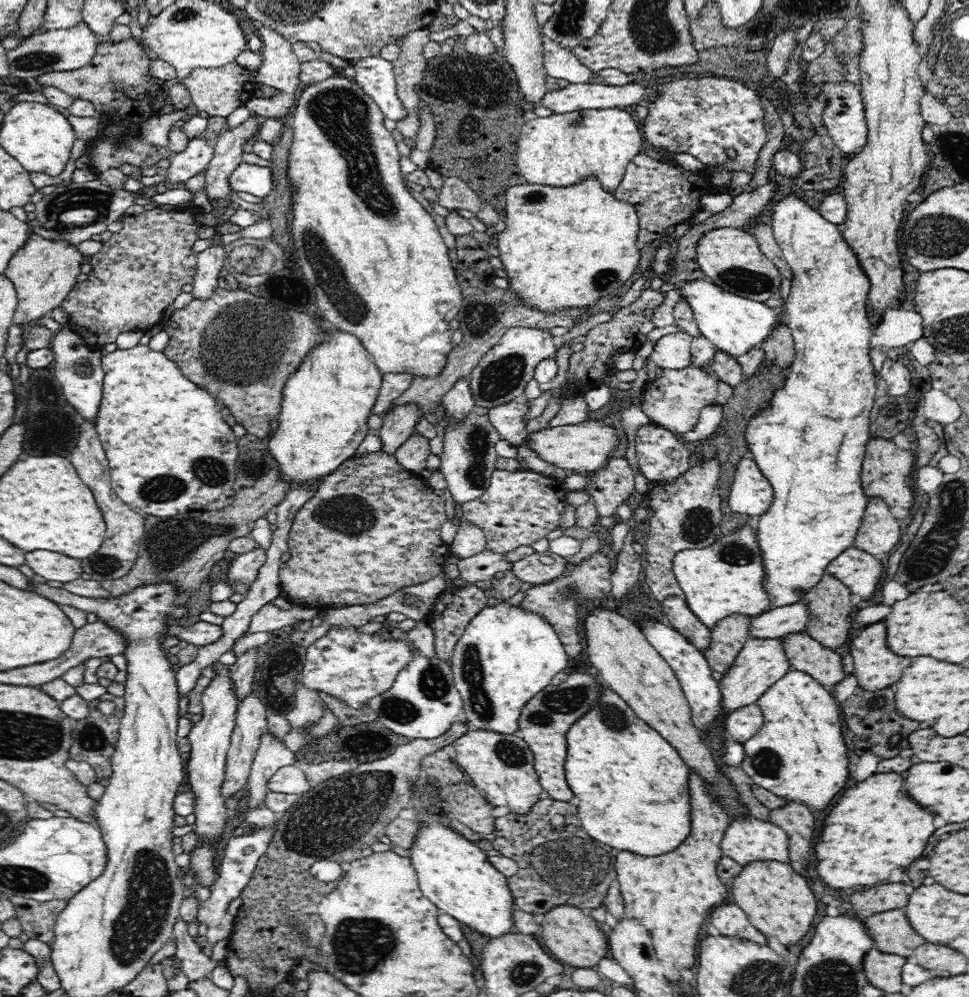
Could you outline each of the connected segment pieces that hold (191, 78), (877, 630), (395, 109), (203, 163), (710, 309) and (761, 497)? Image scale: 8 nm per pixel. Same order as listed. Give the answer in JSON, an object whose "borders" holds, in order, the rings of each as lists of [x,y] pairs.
{"borders":[[[[234,61],[220,68],[194,68],[181,82],[188,87],[193,106],[196,106],[198,111],[204,110],[210,117],[227,117],[253,98],[257,80],[253,71],[243,68]]],[[[876,622],[868,628],[862,628],[860,634],[849,639],[850,648],[848,668],[856,676],[859,686],[868,692],[877,692],[882,688],[892,686],[894,682],[898,682],[898,678],[904,674],[904,668],[910,666],[910,660],[902,658],[902,656],[894,656],[888,646],[886,646],[886,626],[884,622]]],[[[370,56],[351,64],[356,72],[354,80],[382,109],[390,120],[404,120],[406,109],[397,95],[393,63],[380,56]]],[[[200,137],[189,141],[188,146],[170,158],[170,166],[166,170],[162,183],[186,182],[207,168],[214,156],[214,147],[207,137]]],[[[708,278],[684,281],[677,286],[680,289],[681,298],[693,310],[701,335],[712,342],[716,350],[730,353],[732,357],[738,358],[755,346],[761,346],[772,329],[782,320],[778,308],[768,307],[763,302],[728,292]]],[[[752,457],[739,461],[729,494],[730,510],[746,516],[760,516],[768,512],[774,500],[770,481]]]]}

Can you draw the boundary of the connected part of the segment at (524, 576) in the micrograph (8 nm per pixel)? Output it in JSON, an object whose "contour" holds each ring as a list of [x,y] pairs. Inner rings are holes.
{"contour":[[[534,552],[512,564],[512,571],[518,579],[528,584],[539,584],[557,578],[566,568],[566,558],[554,553]]]}

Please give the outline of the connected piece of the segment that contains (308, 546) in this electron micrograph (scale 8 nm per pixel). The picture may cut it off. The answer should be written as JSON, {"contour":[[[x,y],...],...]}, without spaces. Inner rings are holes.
{"contour":[[[379,451],[372,454],[364,454],[362,458],[354,458],[354,456],[348,458],[336,471],[331,472],[324,478],[312,496],[298,508],[298,512],[294,515],[295,518],[287,540],[291,556],[279,568],[279,581],[283,596],[288,598],[294,606],[309,609],[311,614],[333,604],[345,604],[345,606],[374,604],[374,602],[394,594],[400,588],[422,584],[434,578],[434,576],[438,576],[443,571],[442,566],[446,564],[446,559],[451,556],[449,546],[440,537],[441,526],[448,521],[444,511],[444,497],[442,493],[434,491],[428,485],[426,478],[419,473],[404,469],[393,454],[387,454],[386,452]]]}

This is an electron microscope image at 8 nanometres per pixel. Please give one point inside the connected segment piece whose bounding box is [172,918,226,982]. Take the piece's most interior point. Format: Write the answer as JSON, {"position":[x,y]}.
{"position":[196,964]}

